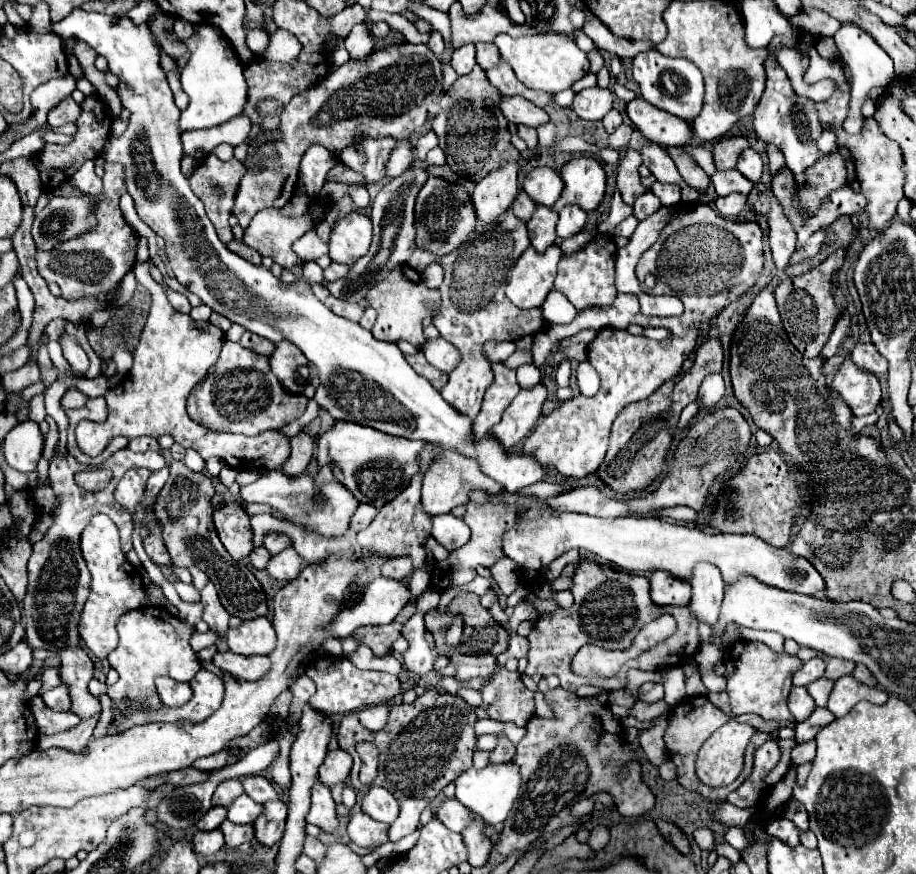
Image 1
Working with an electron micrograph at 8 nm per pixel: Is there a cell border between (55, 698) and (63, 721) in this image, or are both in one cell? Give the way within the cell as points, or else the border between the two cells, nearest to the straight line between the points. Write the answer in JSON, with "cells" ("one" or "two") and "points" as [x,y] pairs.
{"cells":"two","points":[[41,695],[43,701],[45,702],[45,705],[47,707],[50,707],[50,710],[64,712],[70,710]]}

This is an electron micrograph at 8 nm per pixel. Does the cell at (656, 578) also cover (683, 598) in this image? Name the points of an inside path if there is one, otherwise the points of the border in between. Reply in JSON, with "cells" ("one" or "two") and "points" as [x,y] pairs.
{"cells":"one","points":[[665,588],[673,591]]}

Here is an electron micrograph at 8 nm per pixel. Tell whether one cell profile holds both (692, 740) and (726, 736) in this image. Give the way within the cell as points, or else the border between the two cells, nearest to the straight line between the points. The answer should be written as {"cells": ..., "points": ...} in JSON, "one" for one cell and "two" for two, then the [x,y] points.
{"cells":"two","points":[[730,719],[725,726],[717,729],[705,741],[704,746],[701,747],[696,761],[696,773],[699,780]]}

